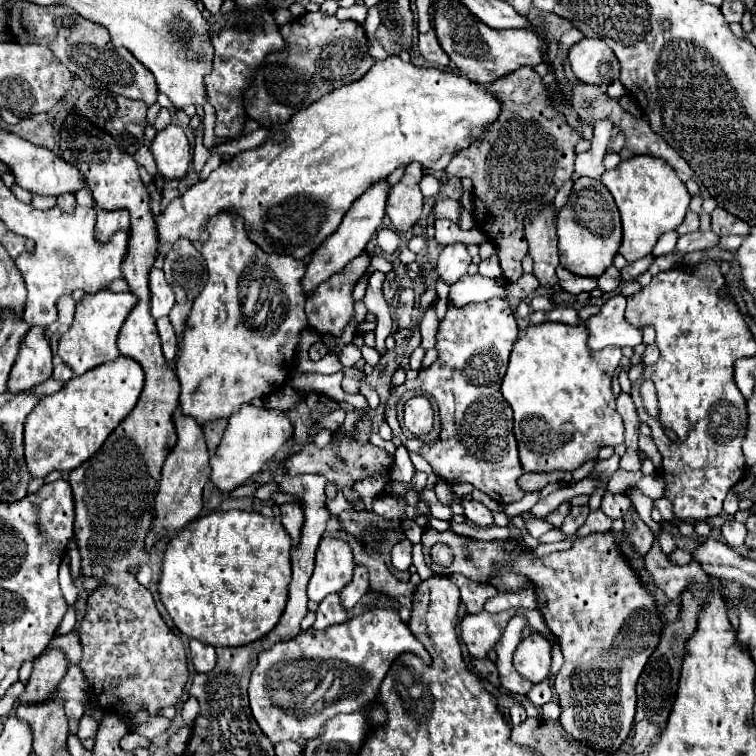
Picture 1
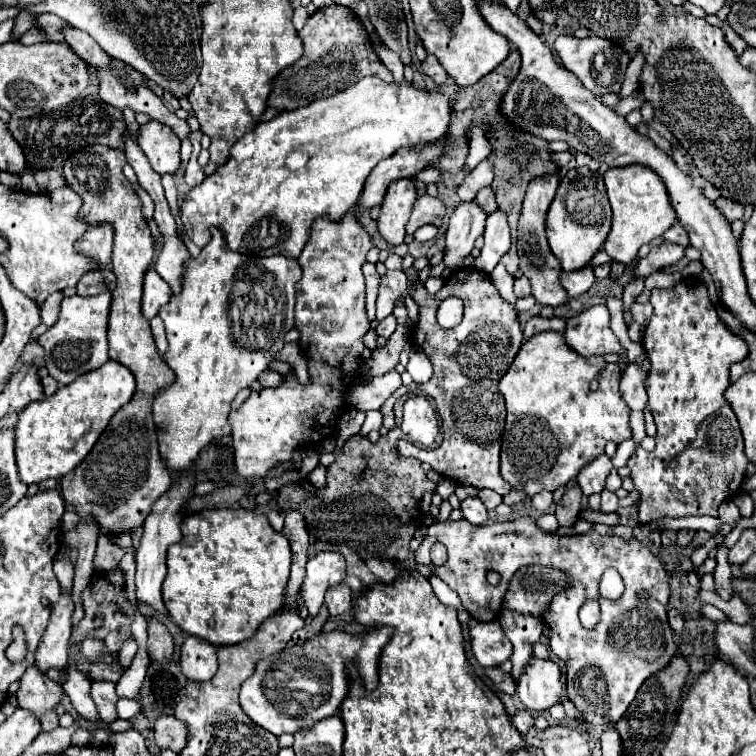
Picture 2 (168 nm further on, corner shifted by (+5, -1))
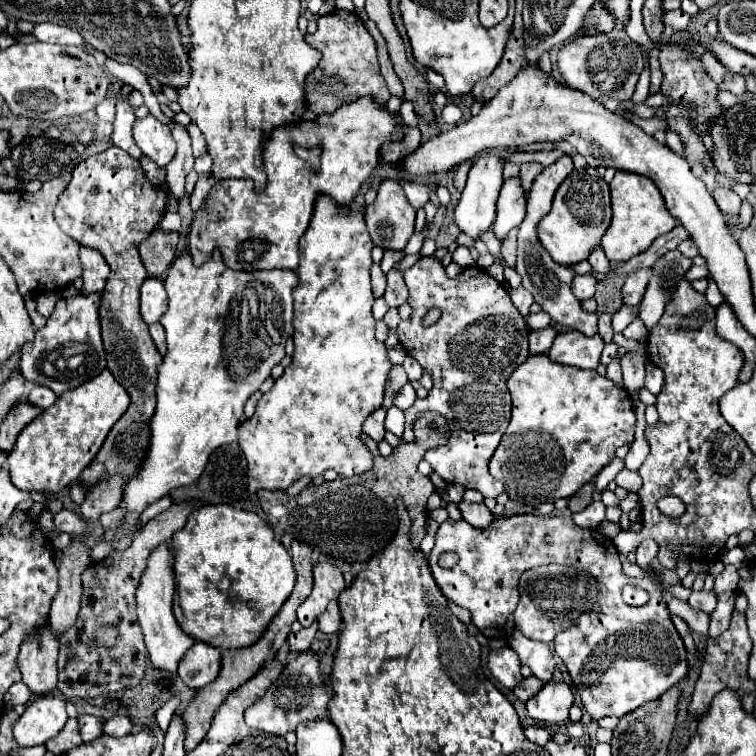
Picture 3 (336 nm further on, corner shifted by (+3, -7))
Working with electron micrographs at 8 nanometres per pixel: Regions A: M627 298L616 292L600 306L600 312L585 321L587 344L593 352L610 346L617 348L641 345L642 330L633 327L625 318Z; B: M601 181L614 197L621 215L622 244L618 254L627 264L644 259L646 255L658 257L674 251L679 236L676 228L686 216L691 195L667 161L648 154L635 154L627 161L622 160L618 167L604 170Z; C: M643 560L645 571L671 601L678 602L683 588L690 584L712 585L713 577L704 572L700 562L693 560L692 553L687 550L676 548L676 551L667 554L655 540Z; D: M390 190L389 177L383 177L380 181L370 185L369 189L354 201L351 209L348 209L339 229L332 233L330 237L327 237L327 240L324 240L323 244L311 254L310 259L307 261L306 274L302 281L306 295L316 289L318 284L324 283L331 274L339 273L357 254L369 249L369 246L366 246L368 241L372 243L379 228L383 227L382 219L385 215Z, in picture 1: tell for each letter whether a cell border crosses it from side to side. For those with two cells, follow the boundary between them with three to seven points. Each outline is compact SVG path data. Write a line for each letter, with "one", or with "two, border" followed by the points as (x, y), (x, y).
A: one
B: two, border (675, 230), (664, 232), (657, 239), (652, 248), (652, 253)
C: two, border (668, 554), (667, 556), (671, 560), (680, 565), (687, 564), (692, 560)
D: one

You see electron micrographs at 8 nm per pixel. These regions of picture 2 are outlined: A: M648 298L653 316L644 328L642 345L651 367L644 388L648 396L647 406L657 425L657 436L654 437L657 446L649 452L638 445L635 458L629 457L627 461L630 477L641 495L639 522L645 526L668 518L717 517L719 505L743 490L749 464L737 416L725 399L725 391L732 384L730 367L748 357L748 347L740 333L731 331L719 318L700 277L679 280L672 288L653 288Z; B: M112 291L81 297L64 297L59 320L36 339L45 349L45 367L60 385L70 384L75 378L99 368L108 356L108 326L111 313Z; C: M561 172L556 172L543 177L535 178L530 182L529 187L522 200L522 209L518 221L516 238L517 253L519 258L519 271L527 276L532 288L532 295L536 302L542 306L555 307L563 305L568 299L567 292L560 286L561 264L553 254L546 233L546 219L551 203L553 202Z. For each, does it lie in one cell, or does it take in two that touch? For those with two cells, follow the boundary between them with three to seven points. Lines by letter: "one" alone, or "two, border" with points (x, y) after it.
A: one
B: one
C: one

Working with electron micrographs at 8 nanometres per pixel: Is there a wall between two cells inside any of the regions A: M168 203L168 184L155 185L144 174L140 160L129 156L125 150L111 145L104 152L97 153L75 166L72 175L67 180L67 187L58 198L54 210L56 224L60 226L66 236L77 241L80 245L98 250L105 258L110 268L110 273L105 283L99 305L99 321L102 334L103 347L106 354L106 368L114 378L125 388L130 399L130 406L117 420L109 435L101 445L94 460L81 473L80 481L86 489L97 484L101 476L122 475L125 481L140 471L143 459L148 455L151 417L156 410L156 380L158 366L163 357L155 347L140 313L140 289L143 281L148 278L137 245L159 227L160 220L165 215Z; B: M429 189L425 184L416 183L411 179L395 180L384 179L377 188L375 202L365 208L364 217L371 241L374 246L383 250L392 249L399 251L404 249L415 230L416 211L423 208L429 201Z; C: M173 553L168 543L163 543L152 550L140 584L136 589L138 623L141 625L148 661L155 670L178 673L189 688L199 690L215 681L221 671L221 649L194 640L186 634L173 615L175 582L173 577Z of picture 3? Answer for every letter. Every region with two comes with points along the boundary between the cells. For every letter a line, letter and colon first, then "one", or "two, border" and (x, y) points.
A: one
B: two, border (398, 182), (406, 199), (416, 210)
C: two, border (196, 641), (182, 656), (178, 664), (178, 672)

